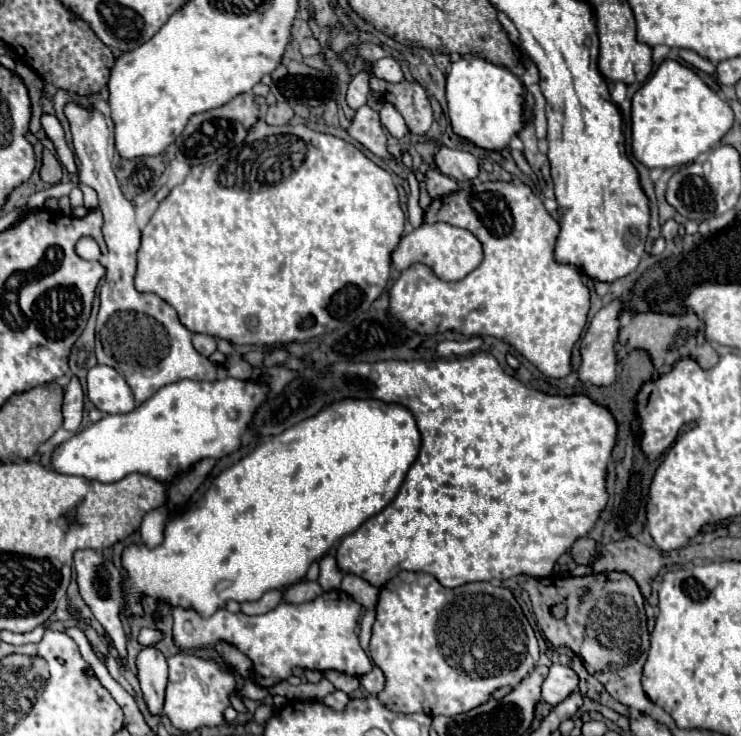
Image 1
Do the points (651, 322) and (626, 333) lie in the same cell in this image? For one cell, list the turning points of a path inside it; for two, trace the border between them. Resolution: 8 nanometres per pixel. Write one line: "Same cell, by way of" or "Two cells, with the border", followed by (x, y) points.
Same cell, by way of (638, 327)

